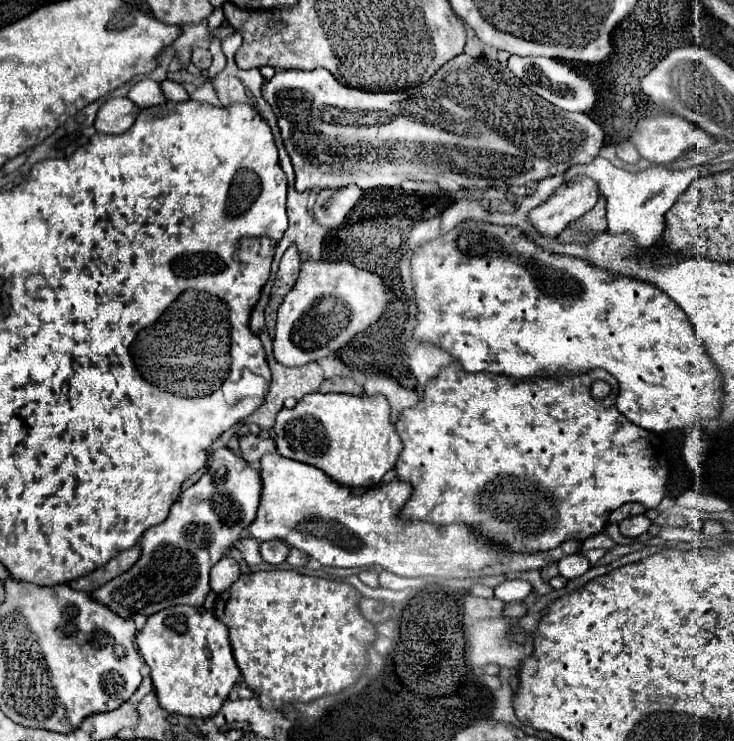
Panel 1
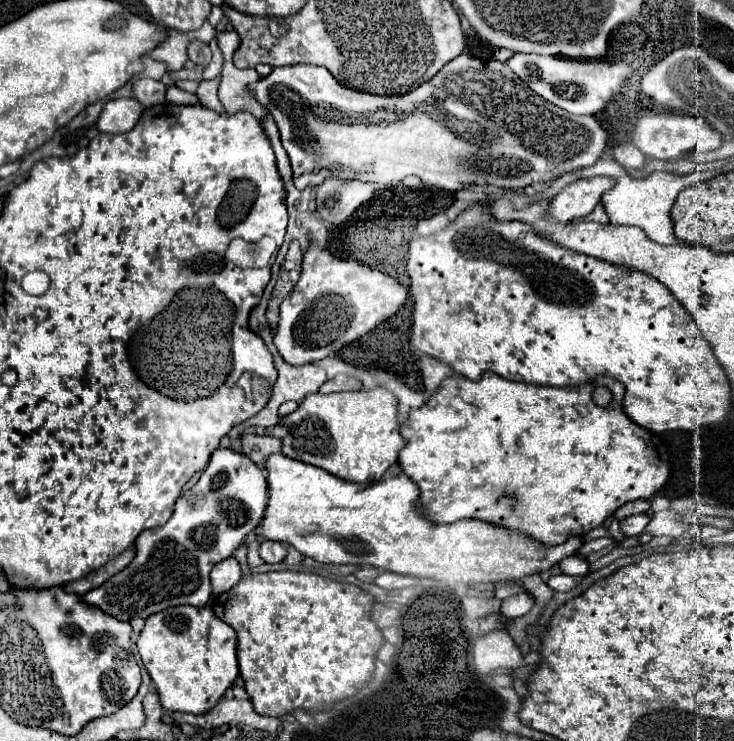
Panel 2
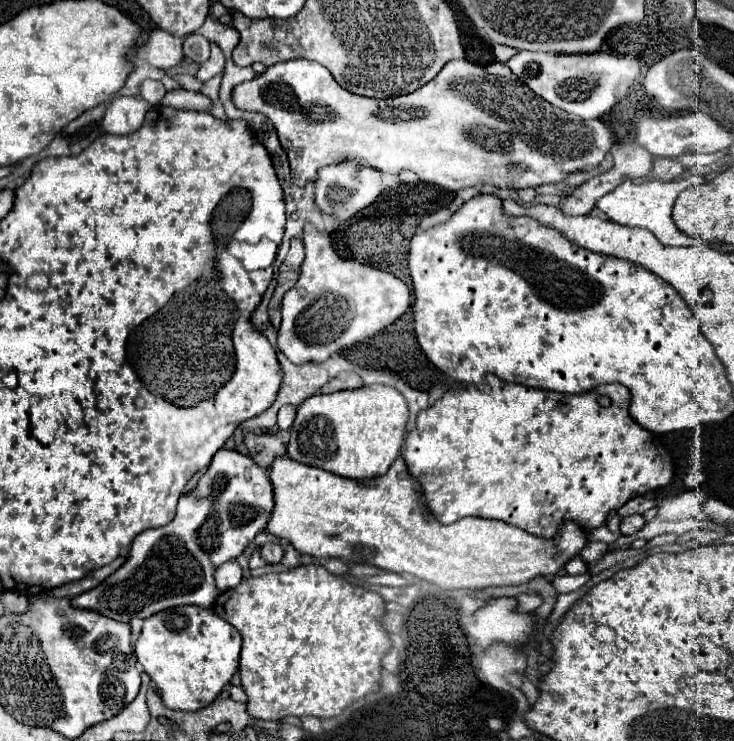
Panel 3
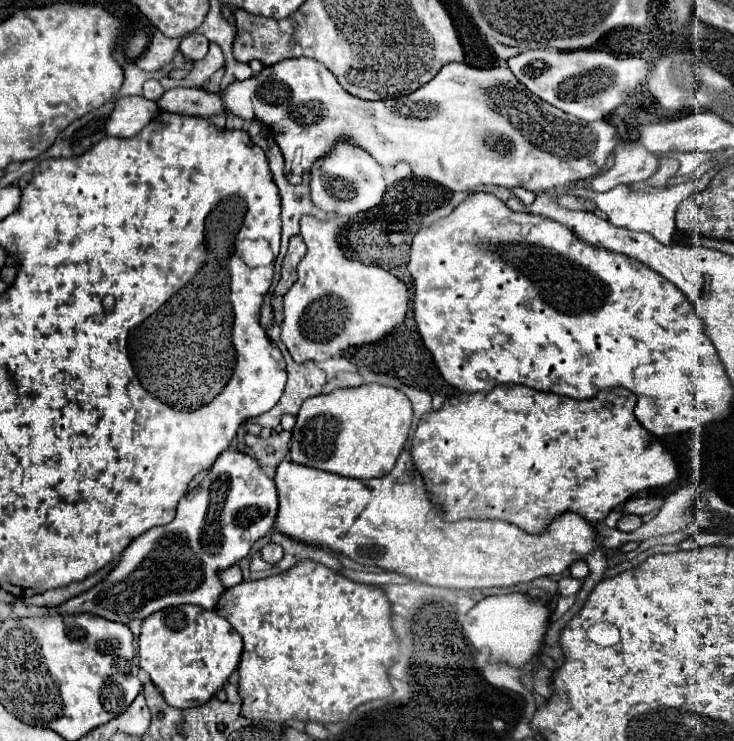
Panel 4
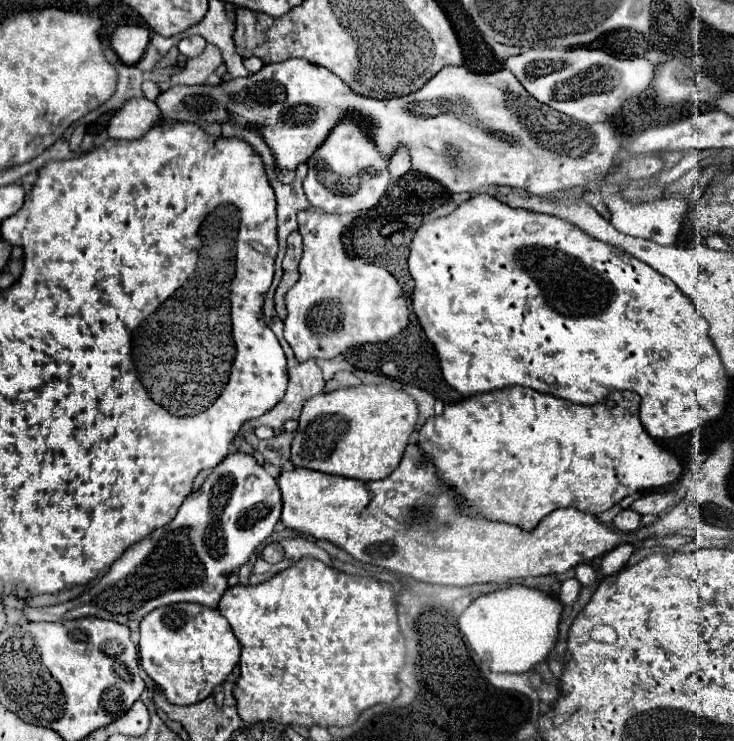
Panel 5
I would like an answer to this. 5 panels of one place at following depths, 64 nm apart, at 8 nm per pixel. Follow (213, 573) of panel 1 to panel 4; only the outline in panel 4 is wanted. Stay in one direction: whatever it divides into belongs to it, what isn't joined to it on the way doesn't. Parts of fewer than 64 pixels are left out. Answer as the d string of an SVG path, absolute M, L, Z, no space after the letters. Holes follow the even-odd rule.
M230 566L224 572L220 572L220 582L224 584L224 588L232 588L236 584L242 582L242 572L238 566Z

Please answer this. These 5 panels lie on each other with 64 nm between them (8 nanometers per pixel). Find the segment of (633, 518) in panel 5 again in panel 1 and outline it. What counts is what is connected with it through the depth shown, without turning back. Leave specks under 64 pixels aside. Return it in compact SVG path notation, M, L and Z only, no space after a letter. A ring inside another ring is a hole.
M632 516L632 518L620 522L620 532L626 538L636 538L636 536L644 534L650 528L650 524L652 522L646 516Z

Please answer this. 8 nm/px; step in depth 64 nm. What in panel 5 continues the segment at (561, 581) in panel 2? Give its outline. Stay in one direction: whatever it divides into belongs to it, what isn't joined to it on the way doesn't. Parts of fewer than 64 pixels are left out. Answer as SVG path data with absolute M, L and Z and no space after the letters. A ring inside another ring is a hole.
M570 578L570 580L564 580L564 582L562 582L560 602L568 604L568 606L574 606L578 594L580 594L580 582L578 582L576 578Z

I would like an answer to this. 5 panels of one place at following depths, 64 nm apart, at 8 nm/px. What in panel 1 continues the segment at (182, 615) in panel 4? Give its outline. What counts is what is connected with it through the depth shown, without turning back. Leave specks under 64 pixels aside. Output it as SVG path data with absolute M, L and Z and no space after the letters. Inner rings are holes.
M172 606L156 612L146 620L136 642L144 662L152 670L158 702L170 714L192 718L216 716L240 678L228 644L228 628L204 608Z

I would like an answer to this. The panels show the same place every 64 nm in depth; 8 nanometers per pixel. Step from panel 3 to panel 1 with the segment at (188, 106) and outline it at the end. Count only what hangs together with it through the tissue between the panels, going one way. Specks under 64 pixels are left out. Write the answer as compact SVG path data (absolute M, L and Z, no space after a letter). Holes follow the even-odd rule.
M164 80L164 82L160 84L160 88L162 88L166 100L172 100L172 102L184 102L184 100L188 100L188 94L186 94L184 86L178 84L178 82Z

